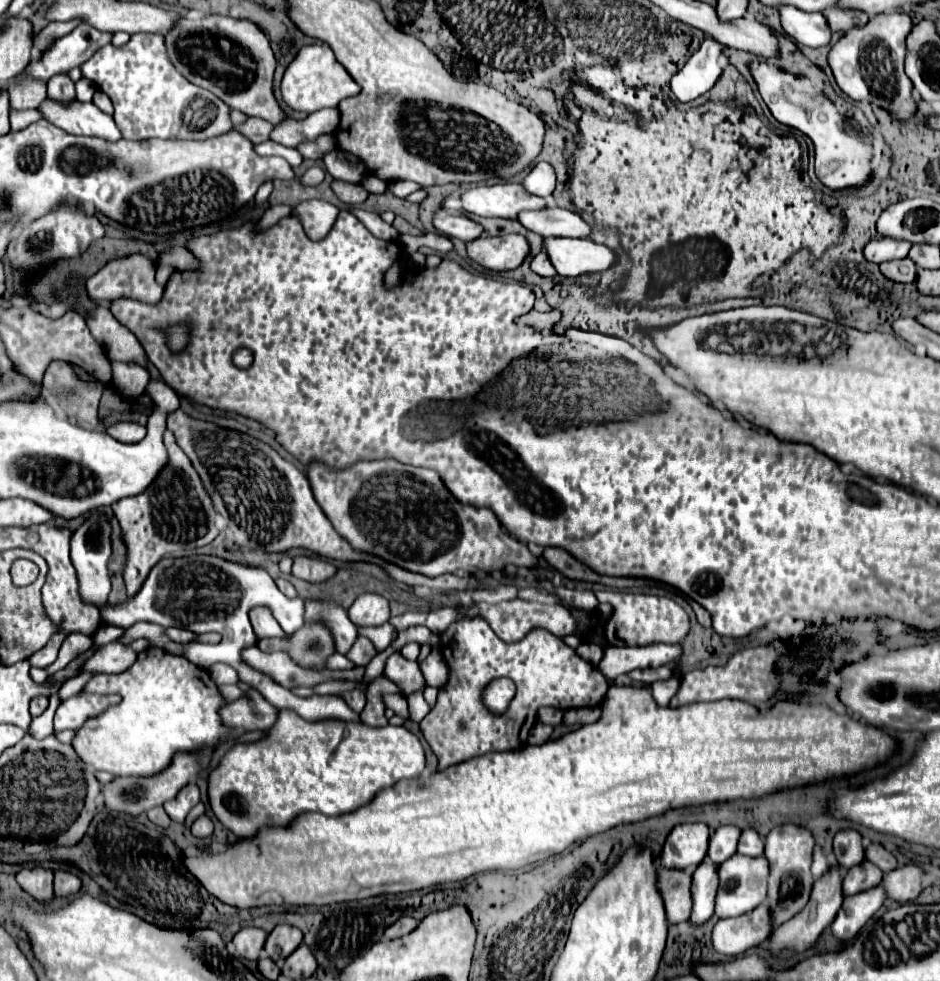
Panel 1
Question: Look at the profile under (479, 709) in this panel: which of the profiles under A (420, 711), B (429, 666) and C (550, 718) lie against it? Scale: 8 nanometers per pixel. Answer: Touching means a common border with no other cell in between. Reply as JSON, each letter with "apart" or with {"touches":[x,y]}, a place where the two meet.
{"A":{"touches":[425,716]},"B":{"touches":[446,666]},"C":{"touches":[548,706]}}

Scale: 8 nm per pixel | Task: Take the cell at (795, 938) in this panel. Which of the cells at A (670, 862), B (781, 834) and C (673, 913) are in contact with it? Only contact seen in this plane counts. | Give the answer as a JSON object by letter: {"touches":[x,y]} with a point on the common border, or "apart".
{"A":"apart","B":{"touches":[801,910]},"C":"apart"}

